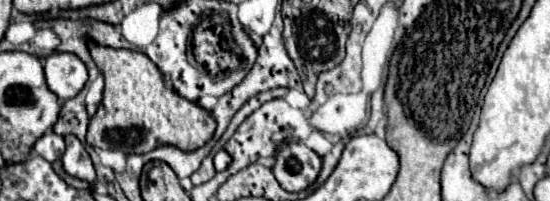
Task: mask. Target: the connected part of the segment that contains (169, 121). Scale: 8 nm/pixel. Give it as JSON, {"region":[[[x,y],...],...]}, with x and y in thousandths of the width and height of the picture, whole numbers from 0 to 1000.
{"region":[[[158,189],[162,259],[191,378],[187,507],[162,607],[158,706],[169,736],[209,736],[227,766],[264,766],[293,716],[315,716],[329,746],[358,746],[384,697],[395,607],[380,547],[358,507],[336,498],[311,438],[300,438],[293,348],[260,259],[191,239]]]}

